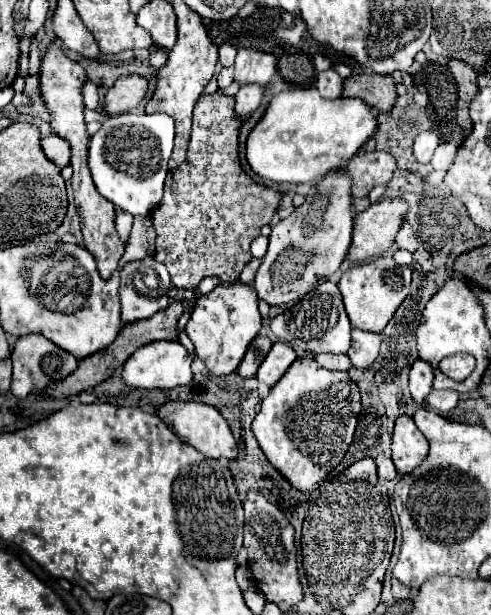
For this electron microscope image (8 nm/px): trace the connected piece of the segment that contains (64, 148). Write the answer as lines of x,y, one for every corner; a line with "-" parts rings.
49,135
45,139
41,139
41,147
45,151
45,155
57,165
57,167
65,167
69,165
69,159
71,159
71,153
69,153
69,145
67,141
55,137
55,135

